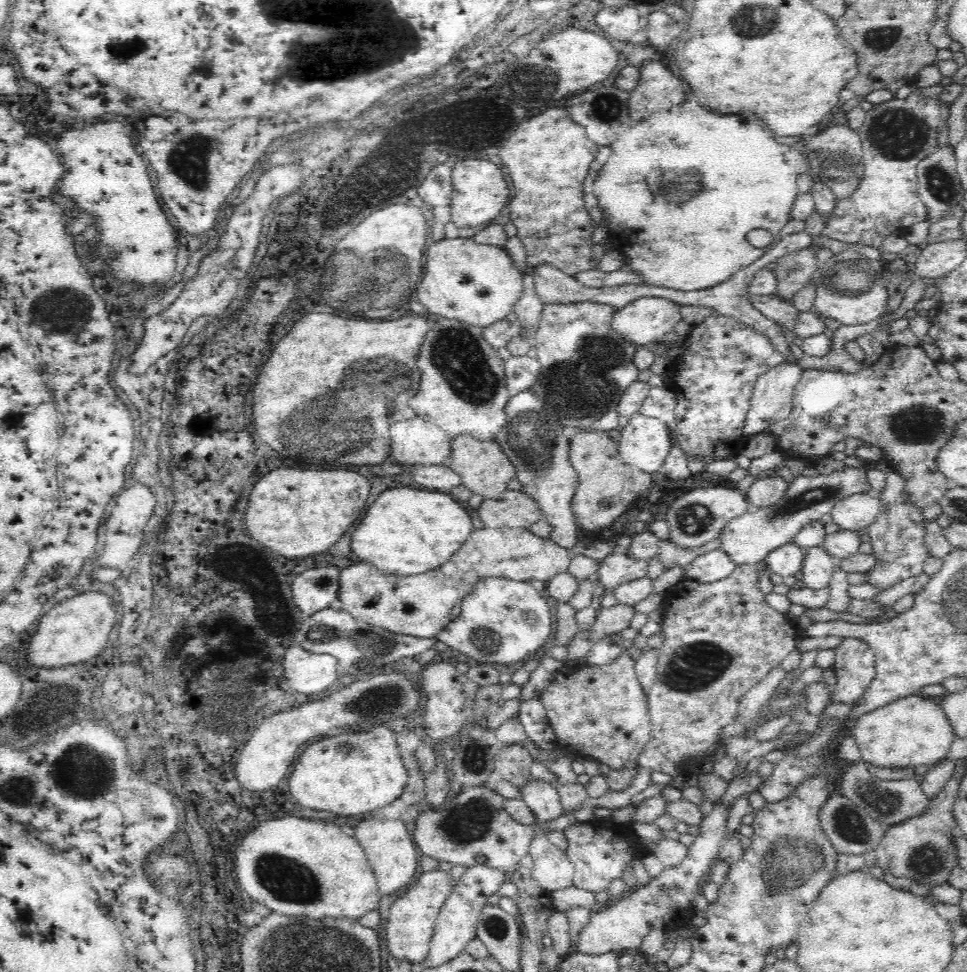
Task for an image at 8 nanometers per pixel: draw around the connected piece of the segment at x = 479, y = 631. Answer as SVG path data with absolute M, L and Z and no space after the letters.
M488 577L480 579L462 600L462 613L439 632L438 640L480 664L513 665L546 652L552 624L551 608L529 581Z

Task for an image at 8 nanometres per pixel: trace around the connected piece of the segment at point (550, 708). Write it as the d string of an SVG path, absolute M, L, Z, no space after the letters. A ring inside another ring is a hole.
M627 650L612 662L599 667L574 665L566 676L558 676L540 695L545 708L547 721L556 735L555 748L564 753L592 757L599 763L610 766L611 770L620 770L628 764L637 764L651 736L651 716L646 691L640 684L635 671L635 661Z

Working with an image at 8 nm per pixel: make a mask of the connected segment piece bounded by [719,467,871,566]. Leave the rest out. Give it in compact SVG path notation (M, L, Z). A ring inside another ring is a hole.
M845 467L841 471L835 471L828 475L820 474L813 478L800 475L798 478L794 479L790 486L788 486L786 496L784 496L778 504L772 504L772 506L766 506L766 508L756 509L754 512L748 510L745 512L745 515L730 520L730 522L726 524L722 536L719 538L721 542L719 548L730 557L730 560L732 560L736 566L756 564L757 562L765 560L765 556L780 545L793 543L794 538L798 536L798 532L801 532L802 528L806 527L808 524L812 524L814 521L820 521L823 515L828 514L828 512L830 513L838 502L842 502L842 500L849 498L854 494L869 492L871 492L871 487L866 470Z

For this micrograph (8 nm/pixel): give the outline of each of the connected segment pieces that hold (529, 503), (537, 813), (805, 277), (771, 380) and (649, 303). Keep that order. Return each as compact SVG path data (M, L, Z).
M506 490L502 500L484 499L477 512L490 529L529 529L543 519L536 501L518 490Z
M533 777L521 789L521 796L534 813L535 824L550 822L564 814L557 787L549 781Z
M811 247L785 254L776 262L774 274L778 277L778 288L775 294L784 299L792 300L819 270L816 253Z
M784 362L768 369L768 372L764 372L758 377L751 396L751 407L742 427L744 437L760 434L760 432L770 429L775 422L788 418L793 407L795 386L804 377L804 372L795 362Z
M643 297L633 300L616 310L611 320L611 329L617 332L626 343L635 344L636 346L646 346L650 342L660 343L668 332L674 330L674 326L680 322L680 304L671 300L660 299L655 297Z

